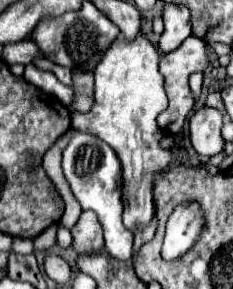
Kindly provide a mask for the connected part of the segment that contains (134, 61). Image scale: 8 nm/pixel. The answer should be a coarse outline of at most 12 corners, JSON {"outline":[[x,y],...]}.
{"outline":[[117,38],[95,68],[95,104],[71,126],[107,142],[123,176],[123,224],[155,216],[171,164],[159,52]]}

